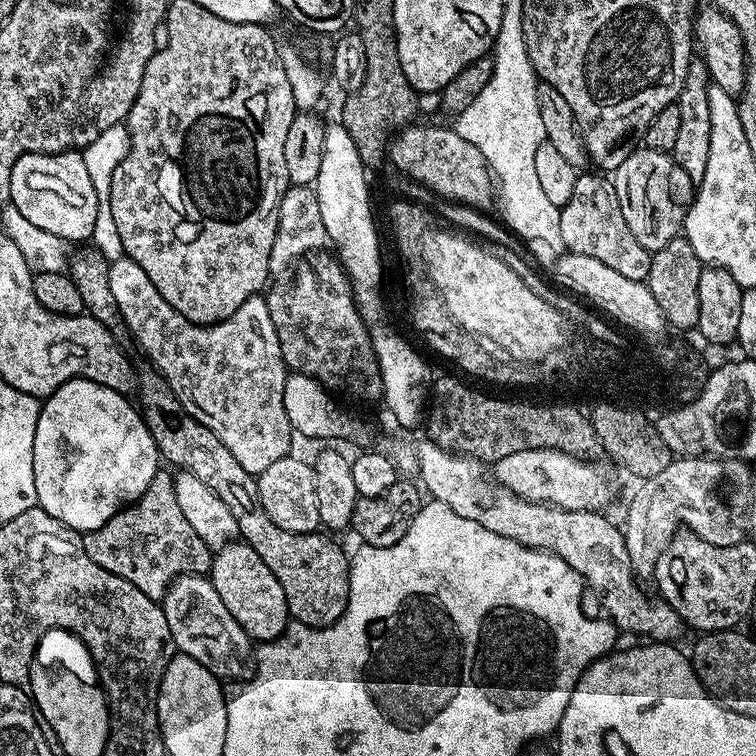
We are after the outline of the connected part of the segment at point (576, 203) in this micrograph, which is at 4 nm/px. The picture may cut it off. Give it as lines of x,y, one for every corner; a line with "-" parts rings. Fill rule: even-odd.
588,174
577,175
574,194
570,194
570,202
560,209
560,244
574,254
598,258
598,262
618,270
618,274
623,274
625,278
647,281
652,253
640,245
630,226
626,226
626,218
622,218
622,206
618,206
618,194
611,179
604,174
584,175

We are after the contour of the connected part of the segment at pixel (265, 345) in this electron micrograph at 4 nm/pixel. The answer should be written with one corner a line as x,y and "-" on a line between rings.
127,258
119,259
113,259
108,266
110,294
114,294
119,319
122,324
124,320
129,334
136,339
137,346
148,355
148,360
152,363
149,365
163,376
164,381
170,386
170,390
176,395
176,400
182,402
186,414
198,418
198,422
202,422
202,426
206,426
206,430
214,430
214,434
218,434
218,438
222,438
226,450
230,450
230,454
234,454
234,459
241,464
242,470
246,470
251,476
259,476
262,470
266,470
273,462
278,462
278,458
289,455
293,451
292,439
294,439
294,433
290,426
290,418
286,418
286,406
282,402
282,394
290,372
282,358
282,346
278,342
278,334
274,330
274,322
270,318
267,299
260,294
254,295
246,302
242,302
242,306
238,306
238,310
234,310
234,314
230,314
230,318
219,320
217,324
195,324
186,318
182,318
182,314
178,314
178,310
174,310
174,306
170,306
170,302
166,302
166,298
162,298
162,294
158,294
154,282
150,282
149,275
146,274
146,270
142,270
142,266
138,266
138,262

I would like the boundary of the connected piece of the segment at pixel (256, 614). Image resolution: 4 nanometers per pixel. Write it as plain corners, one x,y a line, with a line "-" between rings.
233,542
215,549
210,569
210,579
214,590
222,598
226,610
234,614
234,622
242,626
242,630
253,642
263,642
278,638
288,629
290,617
286,594
282,594
282,586
278,586
278,578
270,574
270,566
254,554
254,550
243,542

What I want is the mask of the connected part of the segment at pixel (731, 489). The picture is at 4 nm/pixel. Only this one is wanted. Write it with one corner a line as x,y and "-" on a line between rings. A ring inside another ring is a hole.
716,454
681,456
675,457
669,466
654,474
654,478
643,481
628,504
622,528
626,550
637,577
651,577
655,573
662,550
681,526
689,532
698,533
714,546
725,548
745,543
745,514
752,506
751,465
737,457

